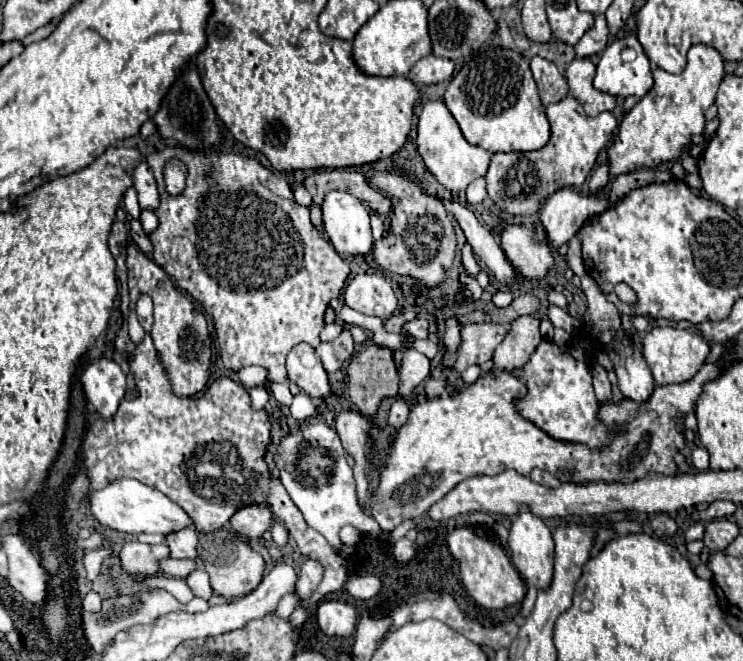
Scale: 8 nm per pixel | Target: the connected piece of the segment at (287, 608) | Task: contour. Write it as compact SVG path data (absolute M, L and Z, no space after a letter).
M283 598L279 604L277 604L277 608L275 608L275 616L279 616L279 618L287 618L289 616L289 612L293 612L293 608L297 606L297 598Z

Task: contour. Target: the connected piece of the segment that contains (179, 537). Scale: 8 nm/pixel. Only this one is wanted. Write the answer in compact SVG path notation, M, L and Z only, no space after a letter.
M187 526L179 532L173 532L167 536L167 546L171 548L173 558L197 558L197 530L193 526Z

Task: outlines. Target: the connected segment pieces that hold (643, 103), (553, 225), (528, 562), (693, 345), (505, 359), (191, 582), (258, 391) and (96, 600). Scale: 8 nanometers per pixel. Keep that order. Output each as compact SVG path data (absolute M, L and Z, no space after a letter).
M695 44L691 46L689 54L687 54L687 68L679 74L679 76L659 76L659 70L653 72L655 84L653 88L631 108L631 112L623 118L621 126L619 126L619 134L613 142L613 146L609 148L609 174L611 176L619 176L625 172L631 172L635 168L643 168L643 166L657 166L661 162L679 158L683 148L689 144L689 138L695 134L701 134L705 128L705 110L715 104L715 94L717 88L721 84L725 76L725 68L723 68L723 56L707 44Z
M561 188L553 196L547 198L539 212L541 226L545 228L549 246L559 250L559 246L567 244L577 228L597 212L603 212L609 206L609 198L605 196L581 196L571 188Z
M521 506L511 528L509 528L509 548L511 548L511 560L519 574L533 586L545 588L549 580L553 578L553 538L551 530L545 526L545 522L535 516L529 506Z
M653 326L651 332L643 340L643 356L651 368L651 374L653 374L657 386L679 384L679 382L691 380L703 366L707 354L709 354L709 342L701 336L689 334L687 330Z
M521 316L511 322L511 330L493 354L495 368L511 372L521 368L529 360L537 344L543 340L539 332L539 322L541 320L537 316Z
M195 568L195 570L185 578L185 582L187 582L187 586L193 590L195 596L199 596L199 598L203 598L203 600L209 600L209 598L211 598L213 590L211 590L211 586L209 586L209 578L207 578L207 572L205 572L203 568Z
M255 386L249 390L249 396L251 396L251 402L253 402L253 410L263 410L267 406L267 400L269 400L269 394L263 386Z
M89 592L85 598L83 598L83 610L87 612L99 612L101 610L101 598L97 592Z

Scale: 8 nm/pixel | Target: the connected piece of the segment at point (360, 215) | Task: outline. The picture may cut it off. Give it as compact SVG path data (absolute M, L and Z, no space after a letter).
M333 190L323 198L323 226L339 254L367 254L373 246L369 212L349 192Z

